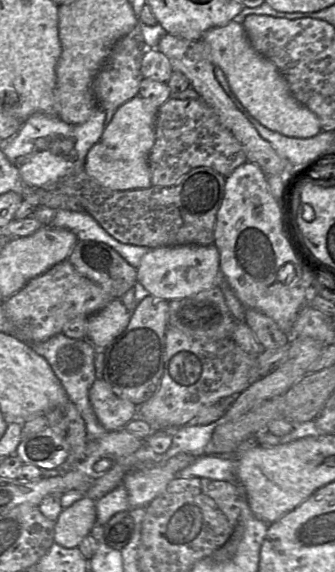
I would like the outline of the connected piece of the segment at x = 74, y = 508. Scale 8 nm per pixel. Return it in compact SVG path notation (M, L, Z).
M84 496L62 510L54 528L54 542L64 548L79 547L97 521L96 504Z

